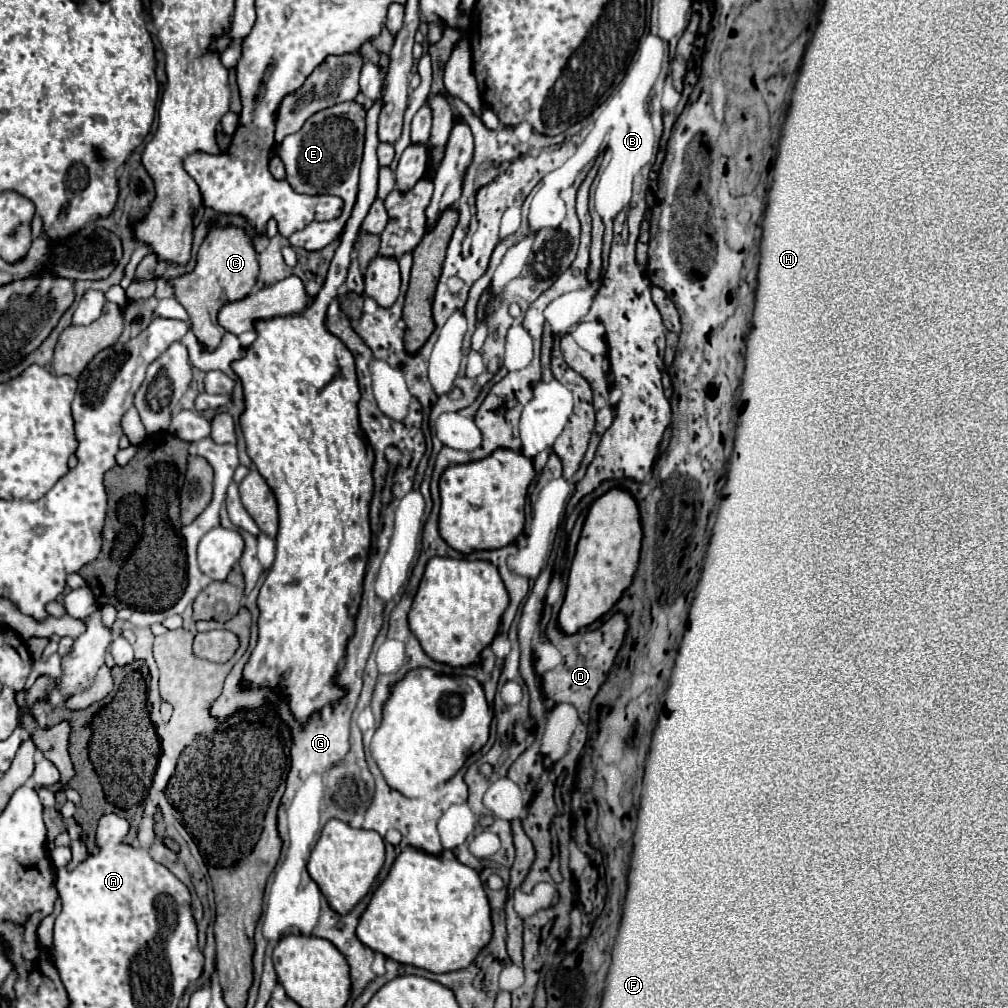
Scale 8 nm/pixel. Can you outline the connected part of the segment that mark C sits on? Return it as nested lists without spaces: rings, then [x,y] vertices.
[[[209,222],[209,232],[203,244],[199,246],[195,268],[183,276],[169,280],[169,284],[175,290],[175,298],[183,304],[183,308],[189,314],[195,336],[211,350],[219,346],[225,334],[225,330],[217,322],[219,308],[227,302],[245,298],[255,288],[257,274],[259,274],[259,264],[257,264],[253,238],[239,226],[233,226],[233,224],[219,226]]]

